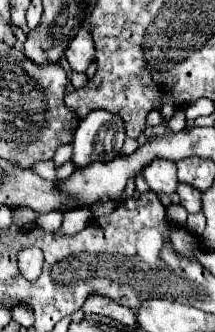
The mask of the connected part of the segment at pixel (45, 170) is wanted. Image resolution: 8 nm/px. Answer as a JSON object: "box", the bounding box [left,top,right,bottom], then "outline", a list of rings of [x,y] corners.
{"box":[32,161,56,180],"outline":[[[53,161],[37,162],[32,169],[43,179],[56,180],[56,169]]]}

